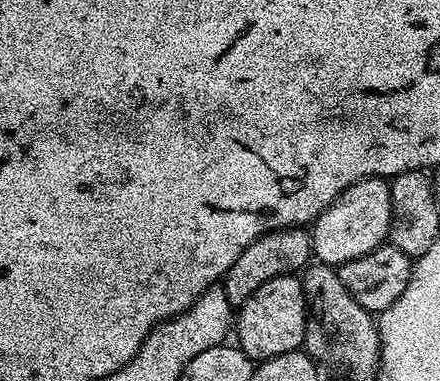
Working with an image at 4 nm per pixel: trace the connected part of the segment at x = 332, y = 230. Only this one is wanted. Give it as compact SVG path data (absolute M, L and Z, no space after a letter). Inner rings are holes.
M383 177L356 181L340 193L311 223L311 253L322 265L340 267L386 244L391 223L391 191Z

